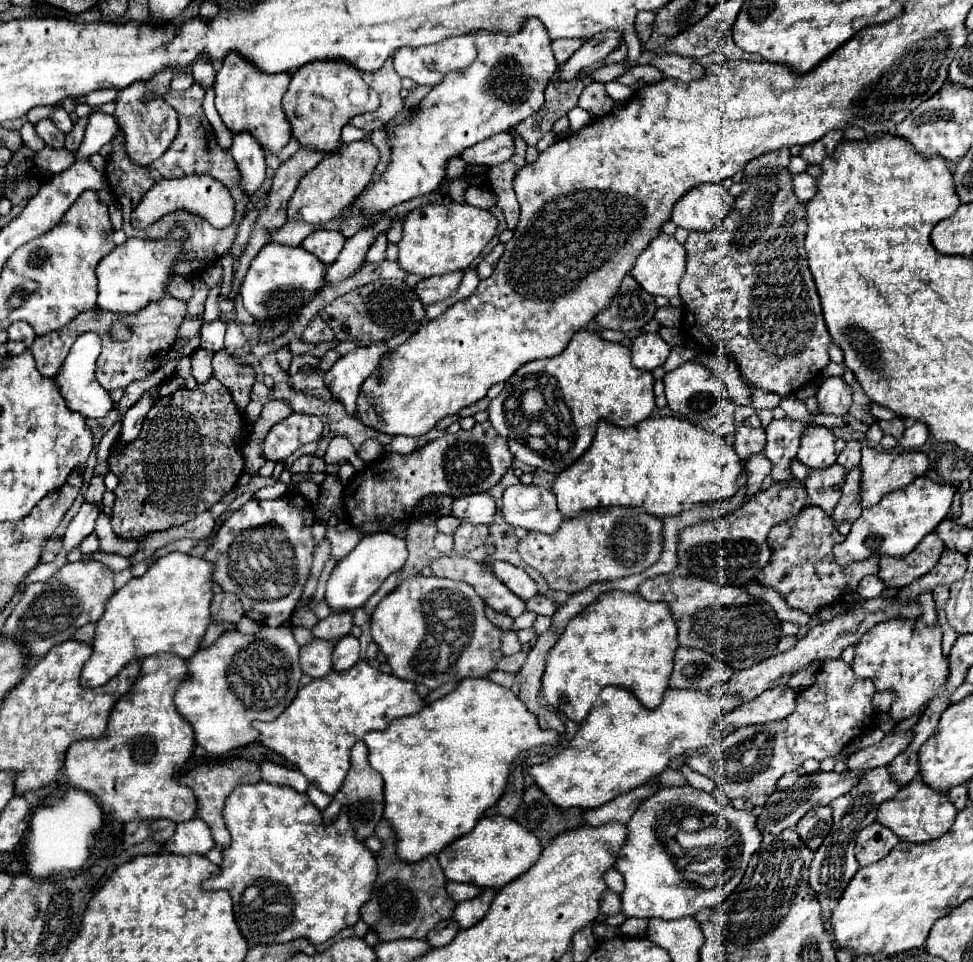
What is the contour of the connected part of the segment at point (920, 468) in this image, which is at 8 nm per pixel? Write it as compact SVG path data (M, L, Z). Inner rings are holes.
M863 447L863 457L861 457L861 473L863 473L863 481L861 481L861 507L873 507L877 505L883 495L897 491L909 483L913 483L917 477L925 475L927 469L931 467L929 457L923 451L907 451L907 453L897 453L897 451L877 451L873 447Z

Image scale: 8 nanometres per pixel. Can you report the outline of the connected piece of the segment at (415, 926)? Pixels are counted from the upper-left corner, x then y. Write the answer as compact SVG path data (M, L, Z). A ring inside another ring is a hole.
M385 819L379 821L375 835L383 843L381 851L375 857L379 873L371 899L361 909L361 919L369 925L369 929L377 935L379 941L423 939L429 929L433 929L439 921L449 919L455 909L455 901L445 891L447 879L443 875L443 869L439 867L439 861L433 855L425 857L419 863L399 861L395 855L395 833Z

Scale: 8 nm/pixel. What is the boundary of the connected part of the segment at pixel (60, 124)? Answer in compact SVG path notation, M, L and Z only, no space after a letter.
M57 107L57 109L53 111L51 121L55 123L55 127L57 127L63 135L67 135L67 133L73 129L73 123L71 123L71 119L69 119L69 115L67 115L67 111L65 111L63 107Z

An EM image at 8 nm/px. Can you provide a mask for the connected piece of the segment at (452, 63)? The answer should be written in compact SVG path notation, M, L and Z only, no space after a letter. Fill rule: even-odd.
M461 35L461 37L451 37L451 39L445 39L441 43L427 45L427 47L417 47L417 49L403 47L403 49L395 51L393 61L395 61L395 71L401 77L409 77L417 85L433 87L435 83L439 83L443 79L443 77L437 77L437 75L447 75L451 71L465 69L467 65L473 63L475 55L477 55L477 51L475 51L475 37L473 35Z

